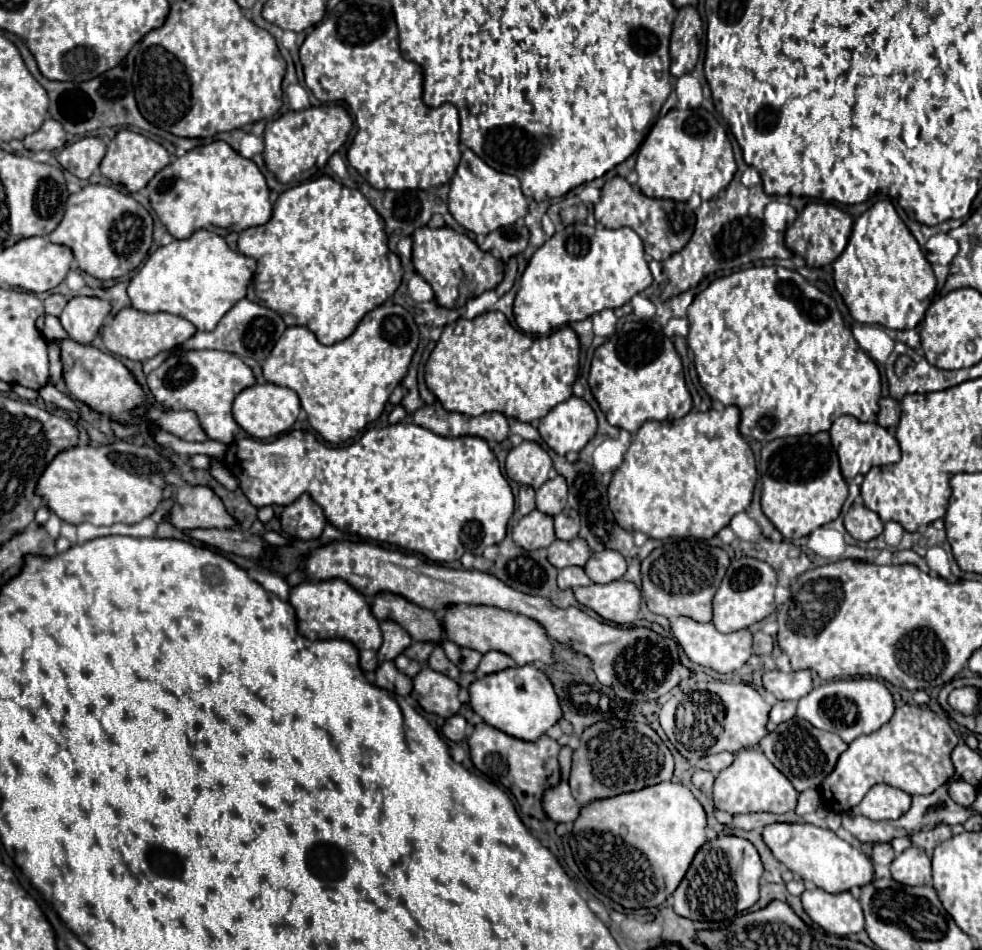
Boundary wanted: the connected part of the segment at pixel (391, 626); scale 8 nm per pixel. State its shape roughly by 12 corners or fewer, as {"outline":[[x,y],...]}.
{"outline":[[393,620],[381,622],[379,662],[395,660],[411,646],[411,636]]}

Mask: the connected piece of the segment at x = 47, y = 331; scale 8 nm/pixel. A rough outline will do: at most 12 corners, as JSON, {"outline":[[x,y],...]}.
{"outline":[[45,316],[43,336],[67,340],[67,332],[55,316]]}

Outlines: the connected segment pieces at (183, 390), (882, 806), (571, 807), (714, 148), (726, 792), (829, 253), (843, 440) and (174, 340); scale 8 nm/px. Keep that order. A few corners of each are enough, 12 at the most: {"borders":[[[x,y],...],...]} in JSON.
{"borders":[[[189,350],[147,376],[165,410],[191,410],[231,444],[235,396],[253,386],[235,354]],[[877,784],[853,808],[871,820],[897,820],[911,796]],[[561,748],[561,782],[543,796],[543,810],[557,824],[581,812],[569,790],[571,756]],[[705,108],[669,110],[637,152],[649,198],[713,200],[735,174]],[[759,750],[713,786],[731,816],[795,810],[799,792]],[[811,202],[787,228],[785,244],[807,266],[845,250],[851,216]],[[839,416],[829,430],[845,480],[901,460],[891,430]],[[125,308],[103,326],[111,354],[145,362],[187,342],[181,316]]]}

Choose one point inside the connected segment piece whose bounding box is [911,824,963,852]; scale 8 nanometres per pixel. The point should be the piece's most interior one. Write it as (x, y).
(927, 840)

